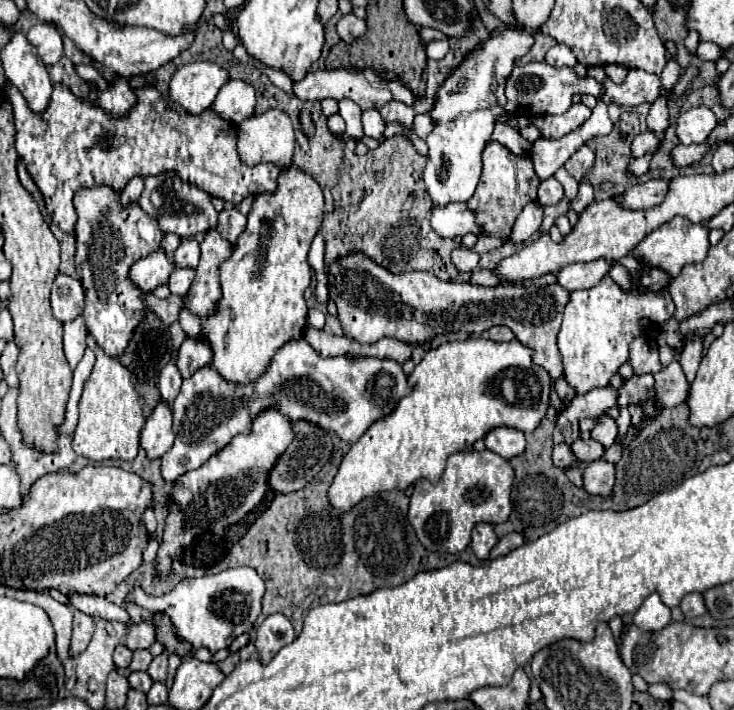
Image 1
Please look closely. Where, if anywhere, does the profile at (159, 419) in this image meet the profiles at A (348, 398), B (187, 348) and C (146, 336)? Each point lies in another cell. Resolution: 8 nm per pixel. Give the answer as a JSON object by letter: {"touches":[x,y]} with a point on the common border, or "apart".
{"A":{"touches":[173,431]},"B":"apart","C":{"touches":[154,408]}}

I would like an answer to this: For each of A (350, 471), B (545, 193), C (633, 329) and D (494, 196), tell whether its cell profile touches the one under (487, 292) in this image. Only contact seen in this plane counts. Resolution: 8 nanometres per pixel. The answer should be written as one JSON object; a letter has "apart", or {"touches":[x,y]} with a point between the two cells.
{"A":{"touches":[533,357]},"B":"apart","C":{"touches":[558,334]},"D":"apart"}

